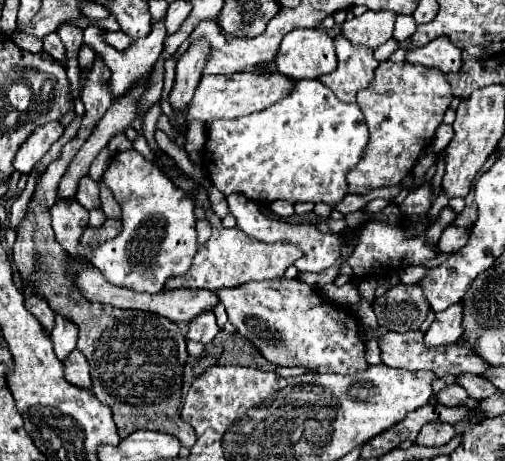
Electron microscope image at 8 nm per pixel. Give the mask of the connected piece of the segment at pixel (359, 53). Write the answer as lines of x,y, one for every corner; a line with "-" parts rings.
338,37
334,43
338,69
326,77
328,87
340,101
356,103
356,93
370,85
370,81
374,79
378,61
374,59
370,49
354,47
344,37

